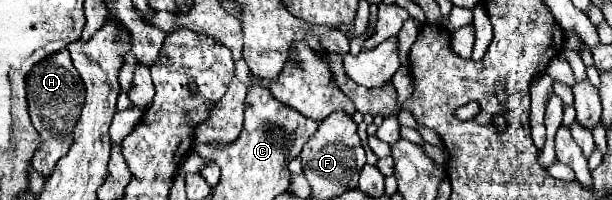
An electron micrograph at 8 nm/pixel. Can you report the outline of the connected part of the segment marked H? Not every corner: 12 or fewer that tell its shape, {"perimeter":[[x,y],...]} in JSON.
{"perimeter":[[62,51],[26,79],[44,177],[70,149],[84,87]]}

